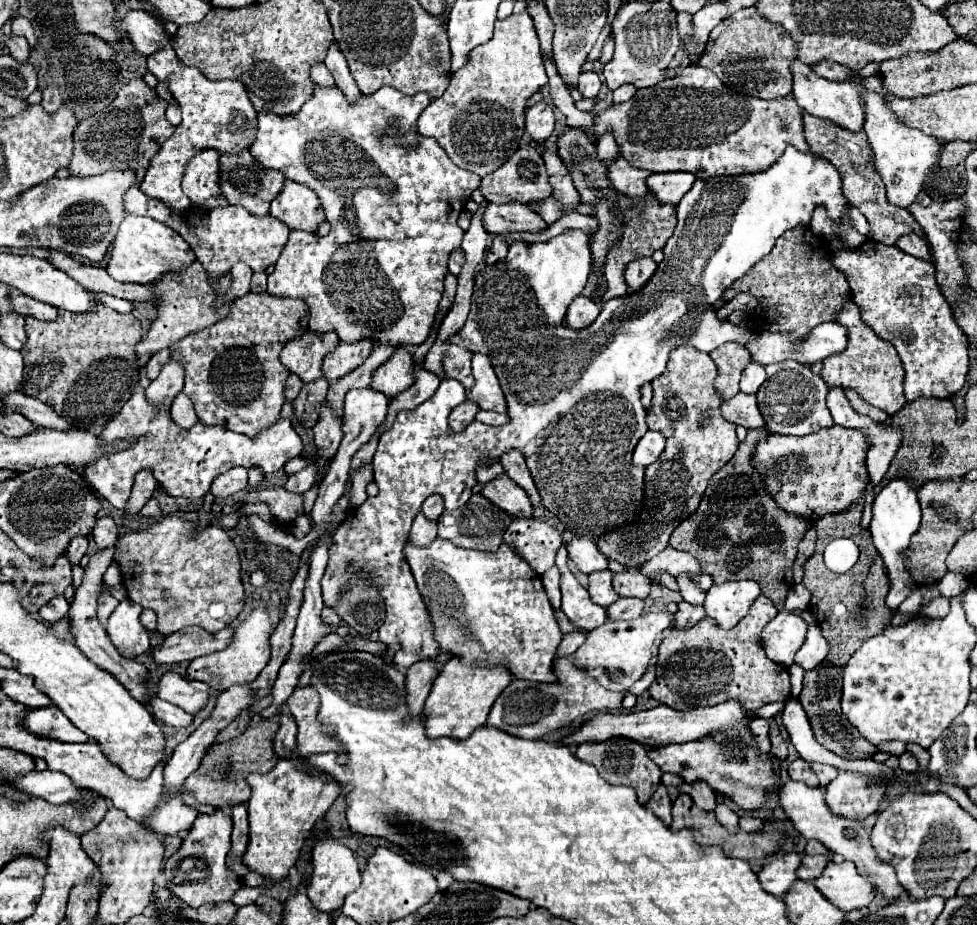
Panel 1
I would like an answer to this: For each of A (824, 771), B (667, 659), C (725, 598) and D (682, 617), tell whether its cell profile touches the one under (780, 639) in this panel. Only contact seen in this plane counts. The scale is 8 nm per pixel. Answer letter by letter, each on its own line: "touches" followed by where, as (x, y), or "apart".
A: apart
B: touches (763, 646)
C: apart
D: apart

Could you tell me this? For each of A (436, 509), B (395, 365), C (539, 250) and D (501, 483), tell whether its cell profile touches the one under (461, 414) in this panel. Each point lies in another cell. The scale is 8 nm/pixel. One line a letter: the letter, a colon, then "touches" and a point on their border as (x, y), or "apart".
A: apart
B: apart
C: touches (447, 420)
D: apart

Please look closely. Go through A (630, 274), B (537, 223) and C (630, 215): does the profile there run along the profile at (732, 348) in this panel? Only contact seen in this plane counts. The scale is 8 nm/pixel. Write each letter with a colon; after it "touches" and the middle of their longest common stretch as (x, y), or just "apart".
A: apart
B: apart
C: apart

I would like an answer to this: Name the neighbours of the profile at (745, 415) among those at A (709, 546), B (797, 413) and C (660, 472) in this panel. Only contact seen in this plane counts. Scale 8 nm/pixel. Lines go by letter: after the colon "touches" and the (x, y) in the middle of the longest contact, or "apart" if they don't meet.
A: touches (756, 428)
B: touches (760, 411)
C: touches (723, 416)

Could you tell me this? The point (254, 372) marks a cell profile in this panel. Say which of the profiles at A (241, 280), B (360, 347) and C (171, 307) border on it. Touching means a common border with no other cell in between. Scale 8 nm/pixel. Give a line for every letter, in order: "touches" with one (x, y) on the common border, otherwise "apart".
A: touches (240, 297)
B: apart
C: touches (204, 327)

